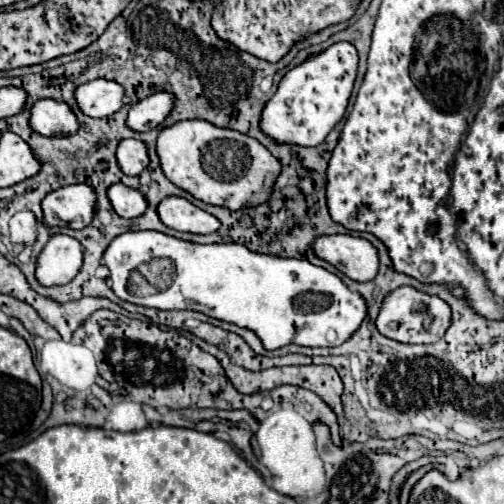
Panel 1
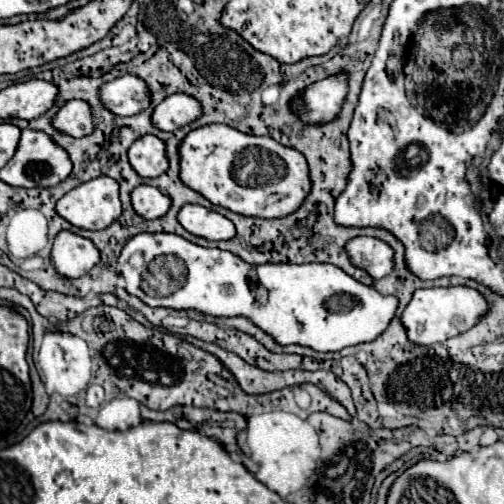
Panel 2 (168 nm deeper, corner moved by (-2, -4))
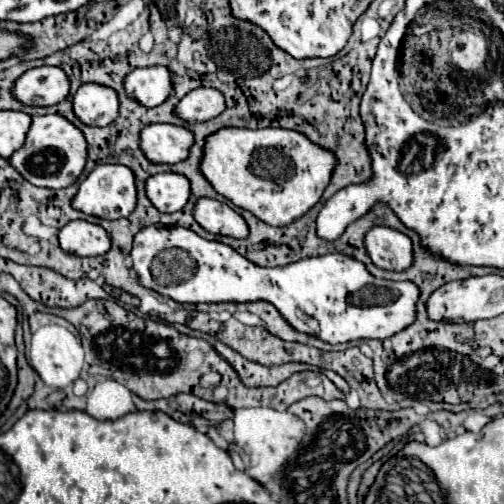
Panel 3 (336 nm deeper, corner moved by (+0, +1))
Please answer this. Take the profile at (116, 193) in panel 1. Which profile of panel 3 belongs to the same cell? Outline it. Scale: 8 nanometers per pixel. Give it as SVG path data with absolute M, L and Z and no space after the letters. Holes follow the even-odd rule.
M154 174L146 182L146 194L160 212L182 210L190 198L190 180L184 174Z

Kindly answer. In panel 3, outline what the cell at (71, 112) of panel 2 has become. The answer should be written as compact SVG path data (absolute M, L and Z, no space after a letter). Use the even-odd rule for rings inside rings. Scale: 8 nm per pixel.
M88 82L74 94L74 112L88 126L108 126L118 118L118 94L114 88Z

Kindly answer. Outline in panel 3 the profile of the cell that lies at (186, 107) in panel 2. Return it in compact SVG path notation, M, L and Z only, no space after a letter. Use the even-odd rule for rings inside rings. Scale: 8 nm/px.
M196 88L188 92L176 106L176 114L186 122L204 122L220 116L224 110L224 94L216 88Z

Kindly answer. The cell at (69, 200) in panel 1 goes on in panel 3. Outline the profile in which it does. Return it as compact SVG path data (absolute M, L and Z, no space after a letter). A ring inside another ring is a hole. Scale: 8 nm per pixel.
M100 164L80 184L78 194L72 200L72 206L76 210L82 210L86 214L94 214L98 218L118 220L118 218L126 218L136 208L136 200L138 200L136 196L138 196L136 178L128 166L124 166L124 164Z

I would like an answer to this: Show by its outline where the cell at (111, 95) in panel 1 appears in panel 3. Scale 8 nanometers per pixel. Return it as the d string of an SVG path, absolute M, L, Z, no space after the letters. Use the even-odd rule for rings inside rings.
M150 66L150 68L136 68L124 80L130 98L136 98L144 106L160 106L172 94L172 72L166 66Z

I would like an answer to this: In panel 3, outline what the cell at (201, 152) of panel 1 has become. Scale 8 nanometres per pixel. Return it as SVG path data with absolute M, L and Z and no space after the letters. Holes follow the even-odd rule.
M222 128L206 138L200 166L218 194L270 226L288 226L322 198L330 184L336 156L296 130Z

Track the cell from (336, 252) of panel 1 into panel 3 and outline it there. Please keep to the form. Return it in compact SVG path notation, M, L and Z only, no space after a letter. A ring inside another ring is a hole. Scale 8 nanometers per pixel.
M374 226L366 234L368 254L378 268L402 272L414 262L412 240L388 226Z

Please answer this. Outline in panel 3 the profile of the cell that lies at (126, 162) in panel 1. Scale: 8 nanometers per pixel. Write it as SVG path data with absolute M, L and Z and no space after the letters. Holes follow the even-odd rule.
M150 124L142 130L142 150L148 160L160 164L176 164L188 158L194 134L184 126Z

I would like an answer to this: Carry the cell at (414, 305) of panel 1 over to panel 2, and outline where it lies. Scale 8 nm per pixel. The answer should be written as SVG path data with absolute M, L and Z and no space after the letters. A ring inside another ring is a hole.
M440 287L440 289L416 289L410 303L406 305L400 321L406 329L408 341L414 345L434 345L440 341L446 341L450 337L456 337L474 323L478 323L480 315L488 311L486 301L482 295L470 287Z

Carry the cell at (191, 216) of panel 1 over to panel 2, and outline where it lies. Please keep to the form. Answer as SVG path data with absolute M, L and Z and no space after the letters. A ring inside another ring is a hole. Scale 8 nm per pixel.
M184 205L178 215L178 223L192 235L220 241L220 239L232 239L236 235L236 229L232 221L228 221L224 215L206 209L202 205Z

